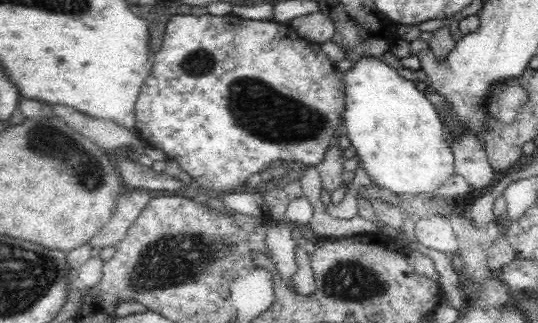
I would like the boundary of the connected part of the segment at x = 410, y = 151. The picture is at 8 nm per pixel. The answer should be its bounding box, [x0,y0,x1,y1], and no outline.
[342,58,456,197]

